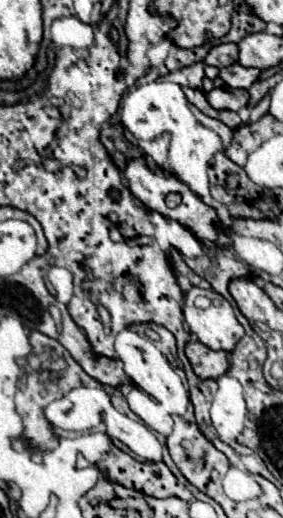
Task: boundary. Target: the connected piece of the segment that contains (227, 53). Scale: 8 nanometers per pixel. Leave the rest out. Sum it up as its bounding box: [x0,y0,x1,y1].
[204,44,238,68]

